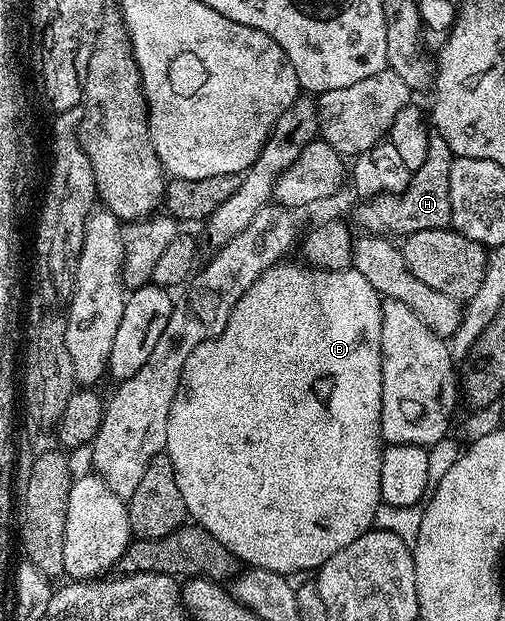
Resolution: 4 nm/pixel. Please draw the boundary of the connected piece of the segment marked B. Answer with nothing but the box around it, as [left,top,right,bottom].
[166,260,382,576]

